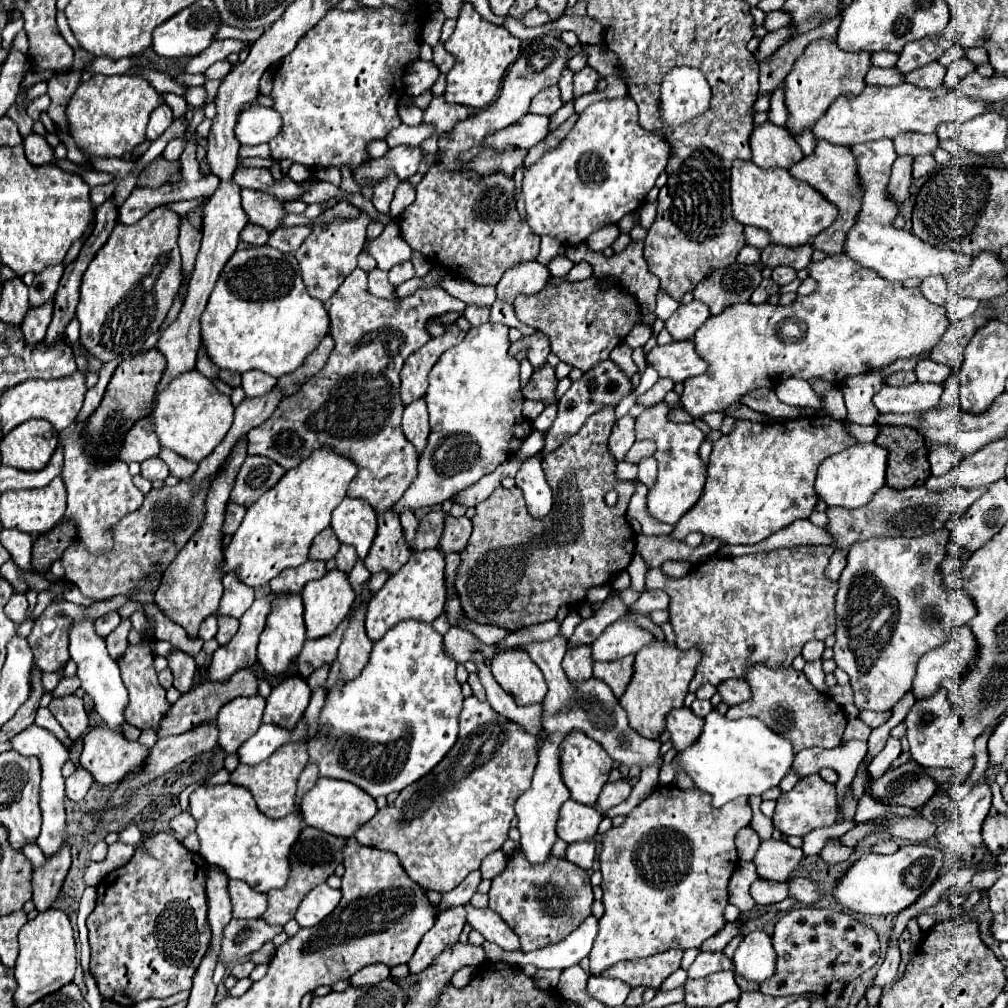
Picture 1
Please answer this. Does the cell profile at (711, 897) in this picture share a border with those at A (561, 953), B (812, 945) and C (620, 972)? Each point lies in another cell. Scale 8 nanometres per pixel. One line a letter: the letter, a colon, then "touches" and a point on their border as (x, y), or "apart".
A: touches (595, 937)
B: apart
C: touches (642, 957)

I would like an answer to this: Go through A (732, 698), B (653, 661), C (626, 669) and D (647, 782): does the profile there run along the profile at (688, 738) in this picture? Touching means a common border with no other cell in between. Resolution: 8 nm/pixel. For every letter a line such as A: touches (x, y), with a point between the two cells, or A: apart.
A: apart
B: touches (670, 712)
C: apart
D: apart

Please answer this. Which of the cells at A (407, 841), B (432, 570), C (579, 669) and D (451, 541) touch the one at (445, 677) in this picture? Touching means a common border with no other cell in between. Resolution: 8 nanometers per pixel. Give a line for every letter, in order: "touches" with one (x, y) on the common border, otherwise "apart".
A: touches (447, 752)
B: touches (398, 624)
C: apart
D: apart

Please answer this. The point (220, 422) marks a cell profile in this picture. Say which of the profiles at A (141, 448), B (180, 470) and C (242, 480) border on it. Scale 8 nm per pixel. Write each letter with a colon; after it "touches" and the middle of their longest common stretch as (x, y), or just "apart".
A: touches (155, 431)
B: touches (181, 454)
C: apart

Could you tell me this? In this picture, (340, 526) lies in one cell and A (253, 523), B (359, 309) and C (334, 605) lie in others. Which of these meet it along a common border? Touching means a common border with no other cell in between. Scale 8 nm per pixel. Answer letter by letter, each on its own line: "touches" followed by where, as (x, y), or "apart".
A: touches (334, 509)
B: touches (365, 501)
C: apart

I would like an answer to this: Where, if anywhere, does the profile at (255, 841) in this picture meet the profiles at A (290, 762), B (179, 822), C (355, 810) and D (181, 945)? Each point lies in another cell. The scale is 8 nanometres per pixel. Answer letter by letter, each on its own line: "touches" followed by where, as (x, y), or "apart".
A: touches (257, 806)
B: touches (193, 819)
C: touches (301, 817)
D: touches (203, 859)

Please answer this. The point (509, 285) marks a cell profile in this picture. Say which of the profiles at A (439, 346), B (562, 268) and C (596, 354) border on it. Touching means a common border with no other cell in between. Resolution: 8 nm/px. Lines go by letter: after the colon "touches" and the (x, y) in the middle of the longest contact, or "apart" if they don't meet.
A: apart
B: touches (548, 271)
C: touches (528, 293)

